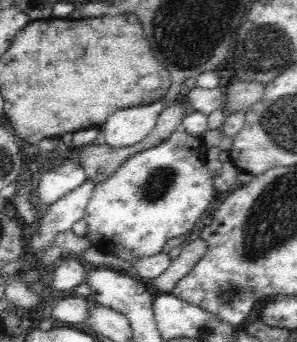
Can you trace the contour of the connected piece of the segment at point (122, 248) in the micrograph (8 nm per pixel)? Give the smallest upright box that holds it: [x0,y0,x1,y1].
[83,128,215,263]

